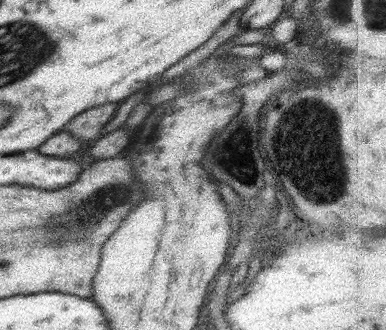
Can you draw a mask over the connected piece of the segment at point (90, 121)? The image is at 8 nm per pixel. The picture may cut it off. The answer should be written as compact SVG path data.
M104 103L76 114L68 123L61 127L61 131L67 131L72 137L82 141L92 141L100 137L100 131L104 124L108 123L115 115L118 103Z

